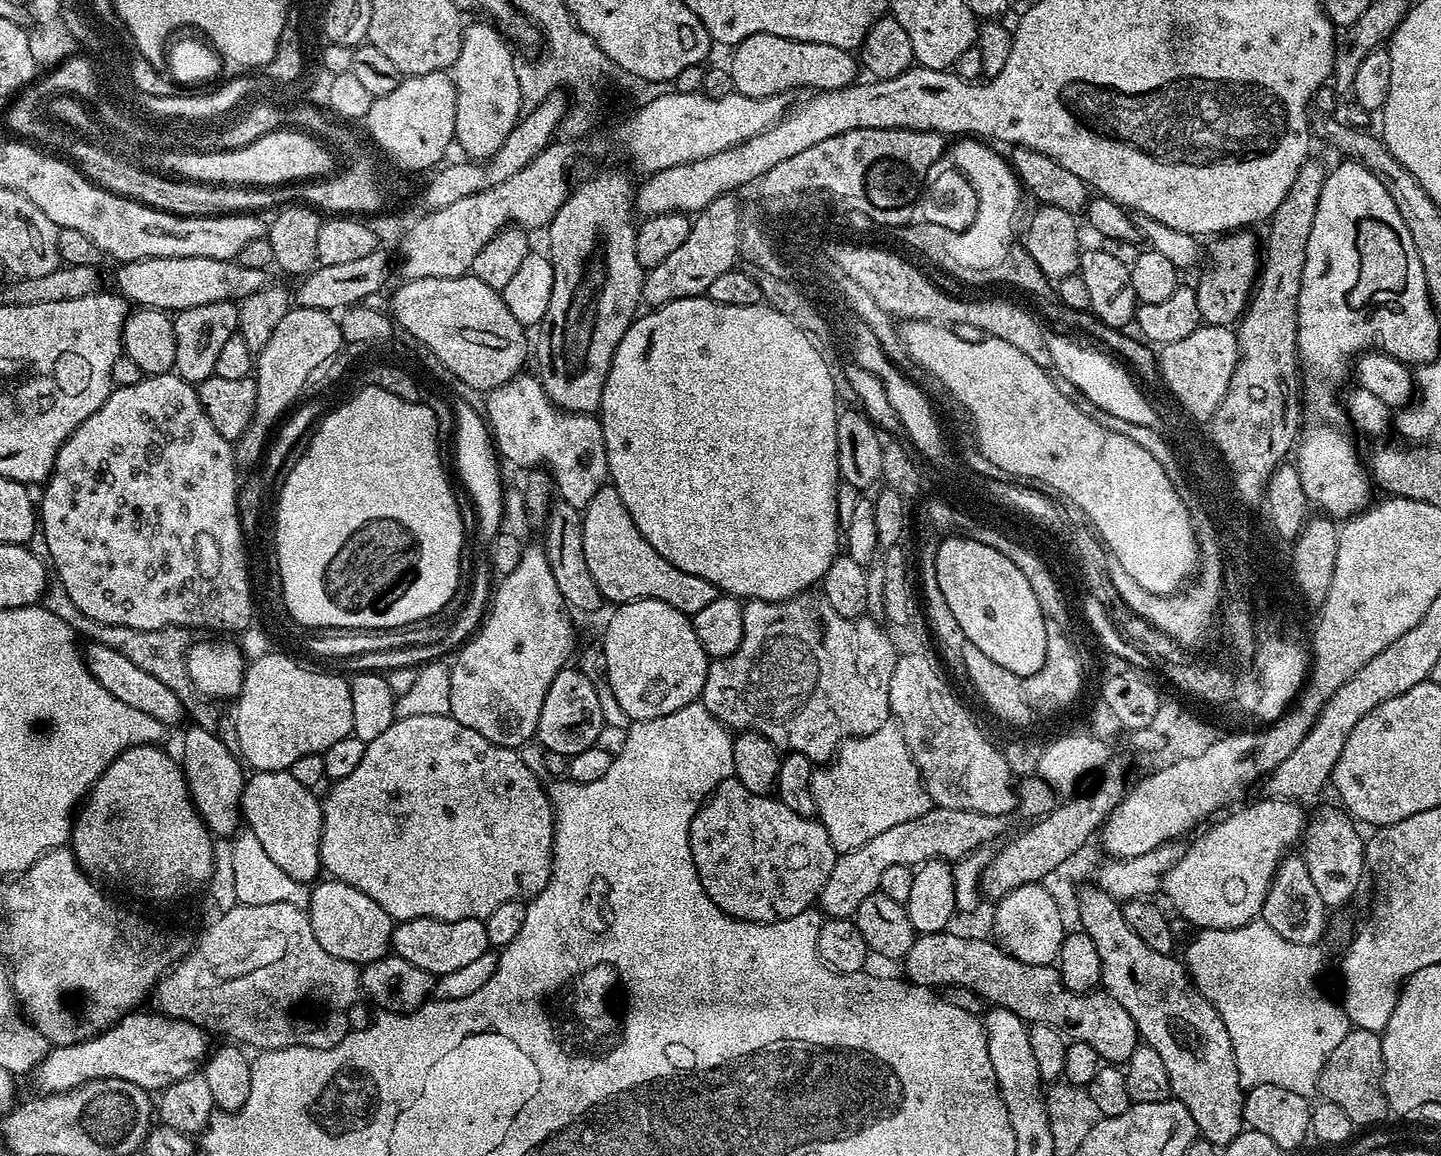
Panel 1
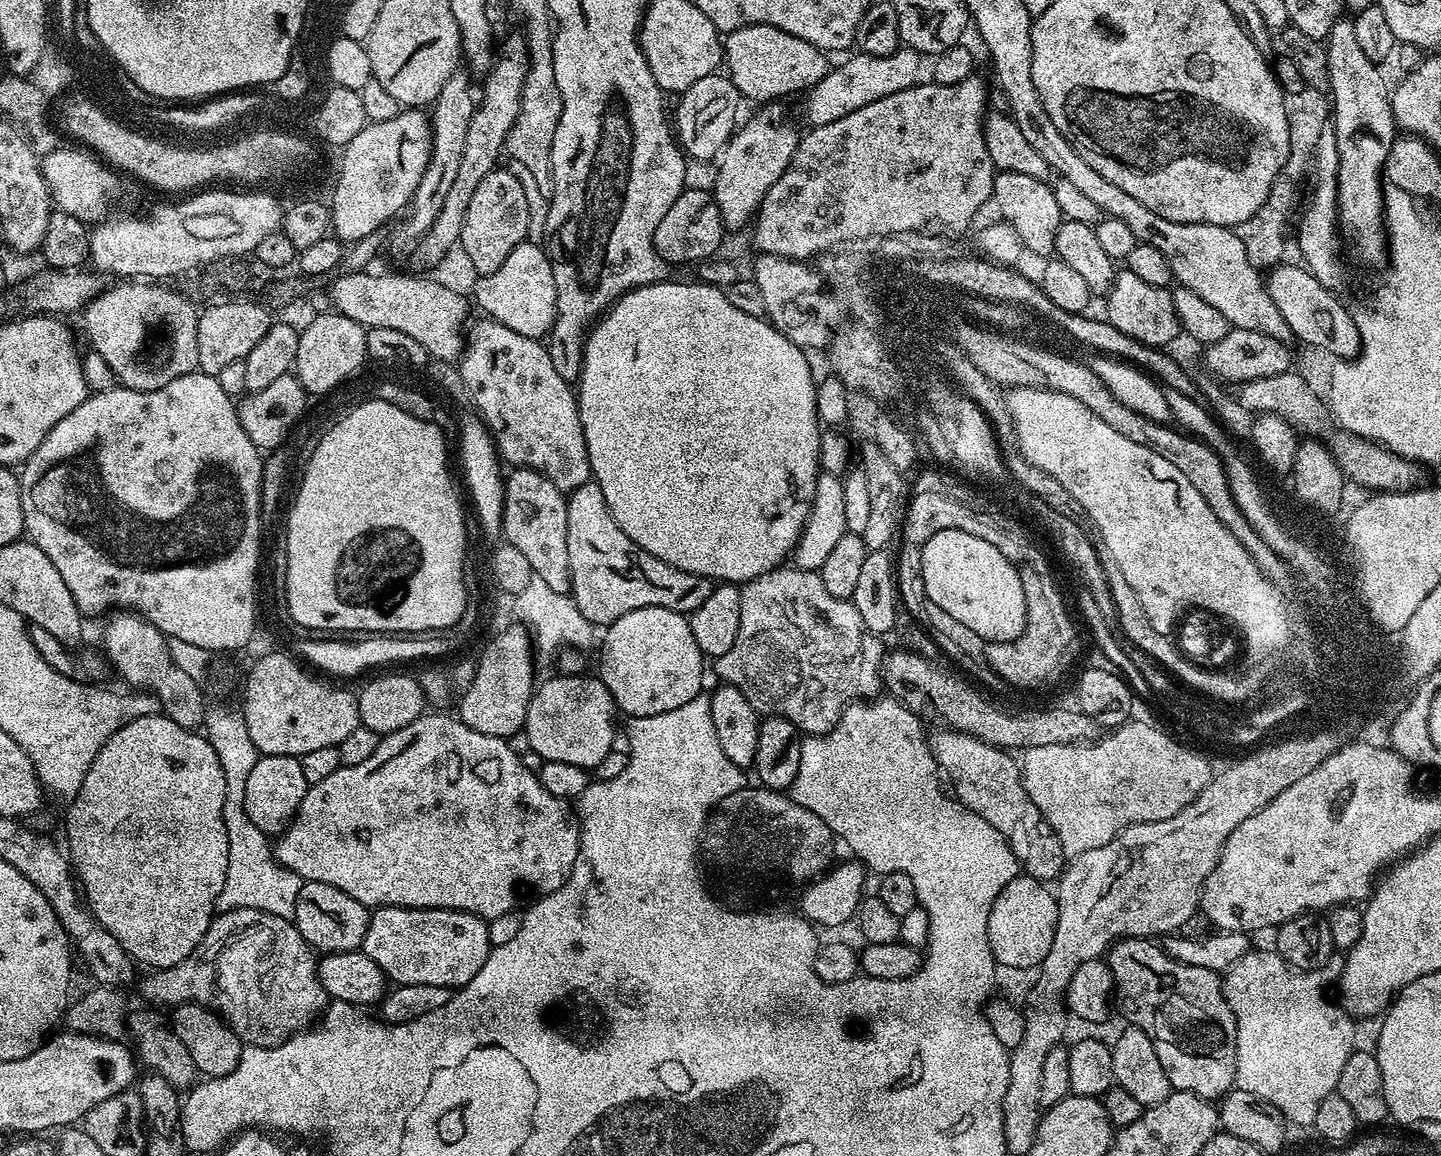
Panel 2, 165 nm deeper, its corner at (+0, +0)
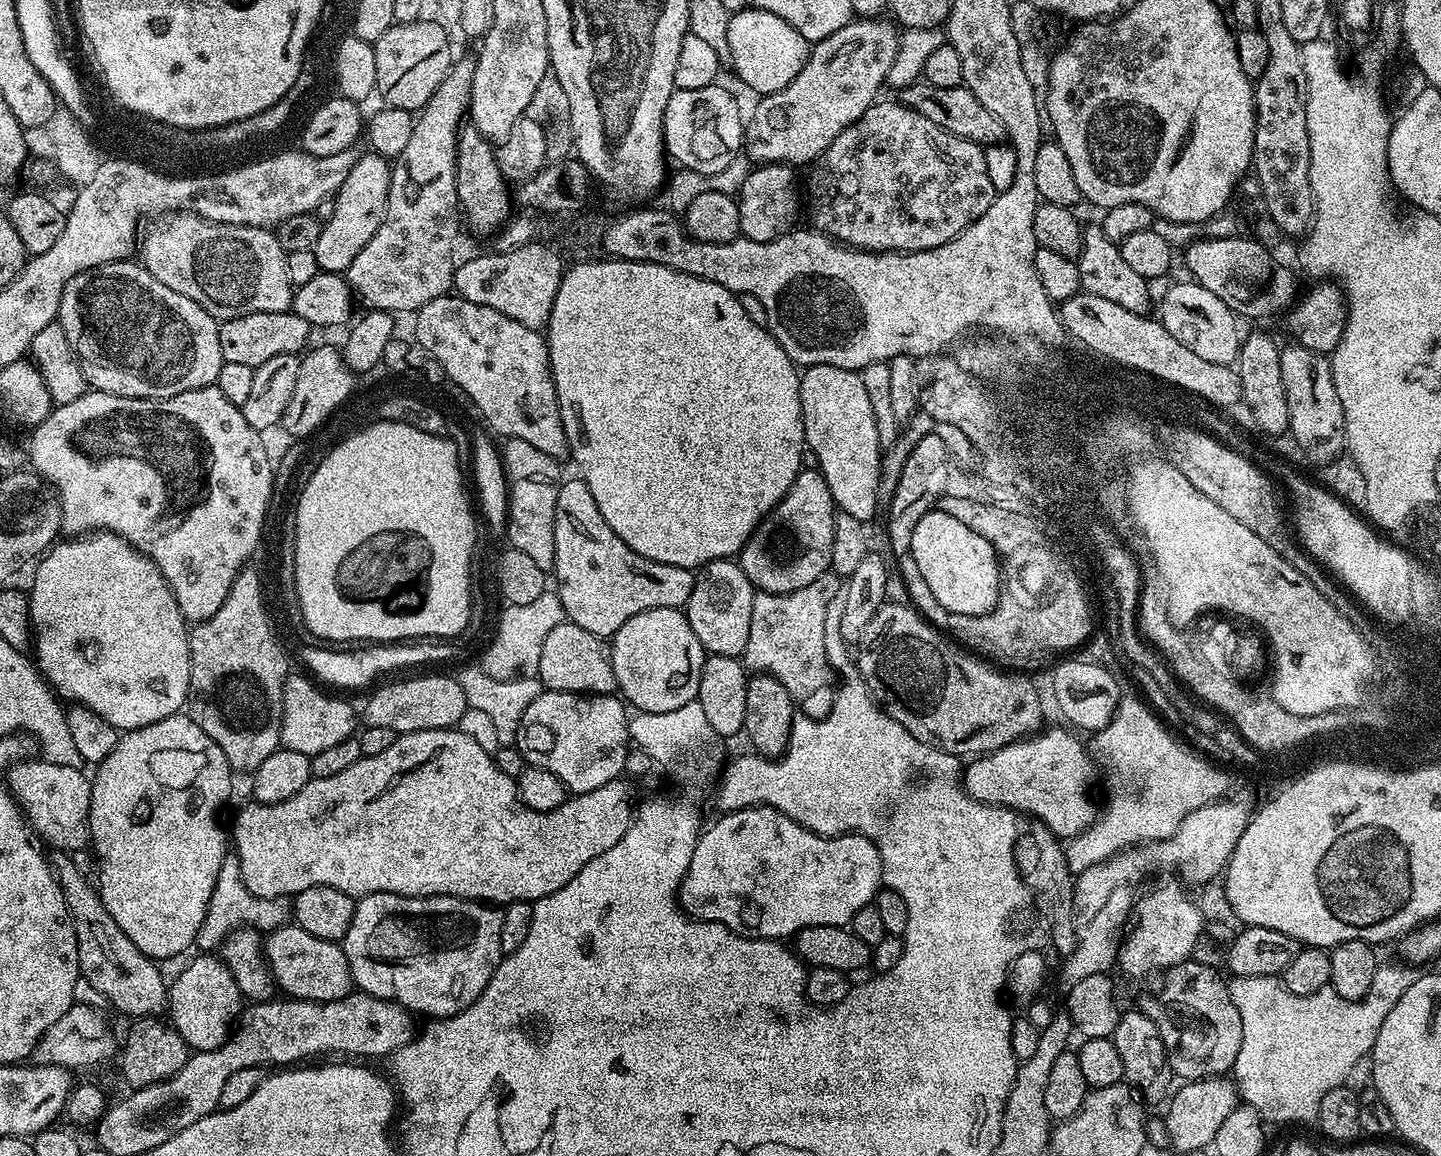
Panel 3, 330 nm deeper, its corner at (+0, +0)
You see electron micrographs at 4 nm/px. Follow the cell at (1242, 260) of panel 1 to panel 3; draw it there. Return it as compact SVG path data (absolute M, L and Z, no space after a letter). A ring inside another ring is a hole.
M1185 280L1178 284L1169 285L1161 297L1158 318L1166 330L1174 335L1178 342L1182 342L1206 362L1230 366L1239 359L1242 332L1239 332L1237 317L1229 310L1220 298L1215 297L1210 290L1193 280Z

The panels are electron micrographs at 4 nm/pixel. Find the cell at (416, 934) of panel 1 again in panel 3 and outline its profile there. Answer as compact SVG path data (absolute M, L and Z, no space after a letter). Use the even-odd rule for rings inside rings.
M389 892L361 896L356 900L354 916L350 918L350 930L346 930L342 941L346 962L350 966L353 985L359 991L370 994L374 998L392 1000L395 1004L400 1004L413 1014L419 1014L421 1017L423 1017L422 1015L428 1016L424 1018L443 1018L458 1014L470 1007L483 994L494 974L494 970L500 965L502 959L500 943L502 942L503 917L503 911L499 907L478 900L463 900L457 896L399 896Z

